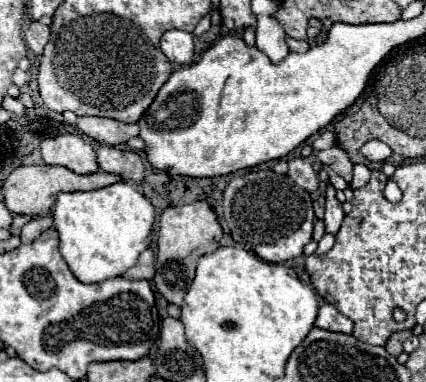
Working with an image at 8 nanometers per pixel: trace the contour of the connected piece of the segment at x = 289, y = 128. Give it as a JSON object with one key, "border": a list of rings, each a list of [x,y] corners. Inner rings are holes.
{"border":[[[402,19],[378,25],[336,23],[322,45],[310,47],[310,51],[302,55],[290,53],[282,63],[274,65],[256,47],[246,47],[242,37],[226,35],[218,39],[198,63],[176,69],[158,91],[154,103],[140,117],[138,137],[146,143],[146,159],[160,171],[188,177],[228,175],[238,169],[282,159],[312,133],[326,127],[338,113],[348,109],[364,91],[372,69],[390,49],[402,43],[406,43],[406,21]]]}

